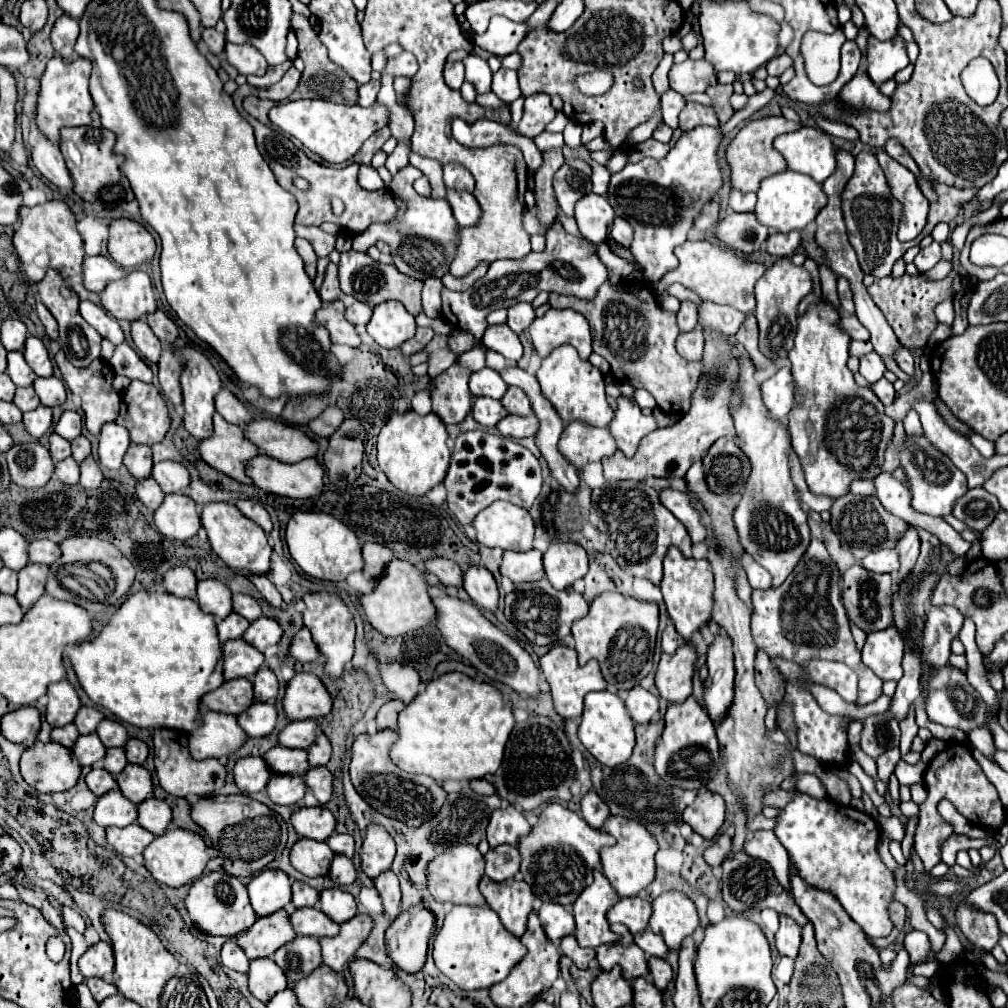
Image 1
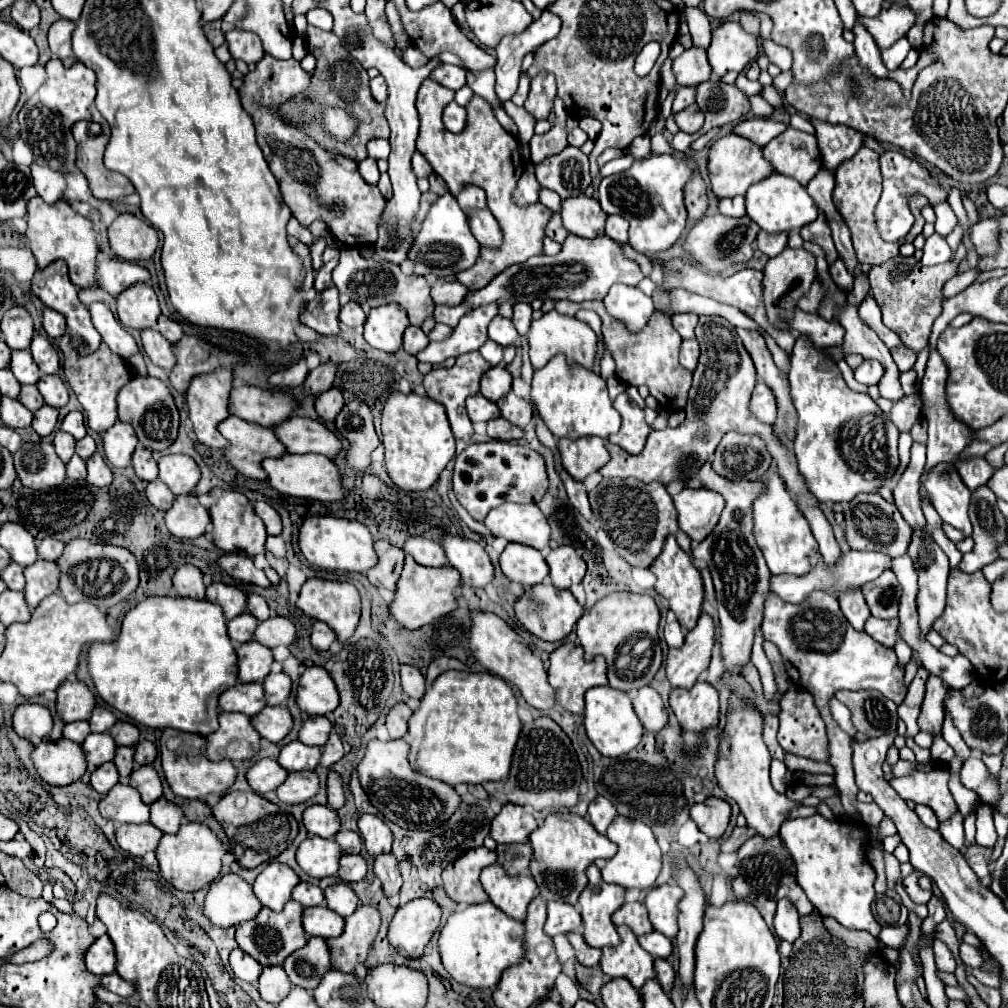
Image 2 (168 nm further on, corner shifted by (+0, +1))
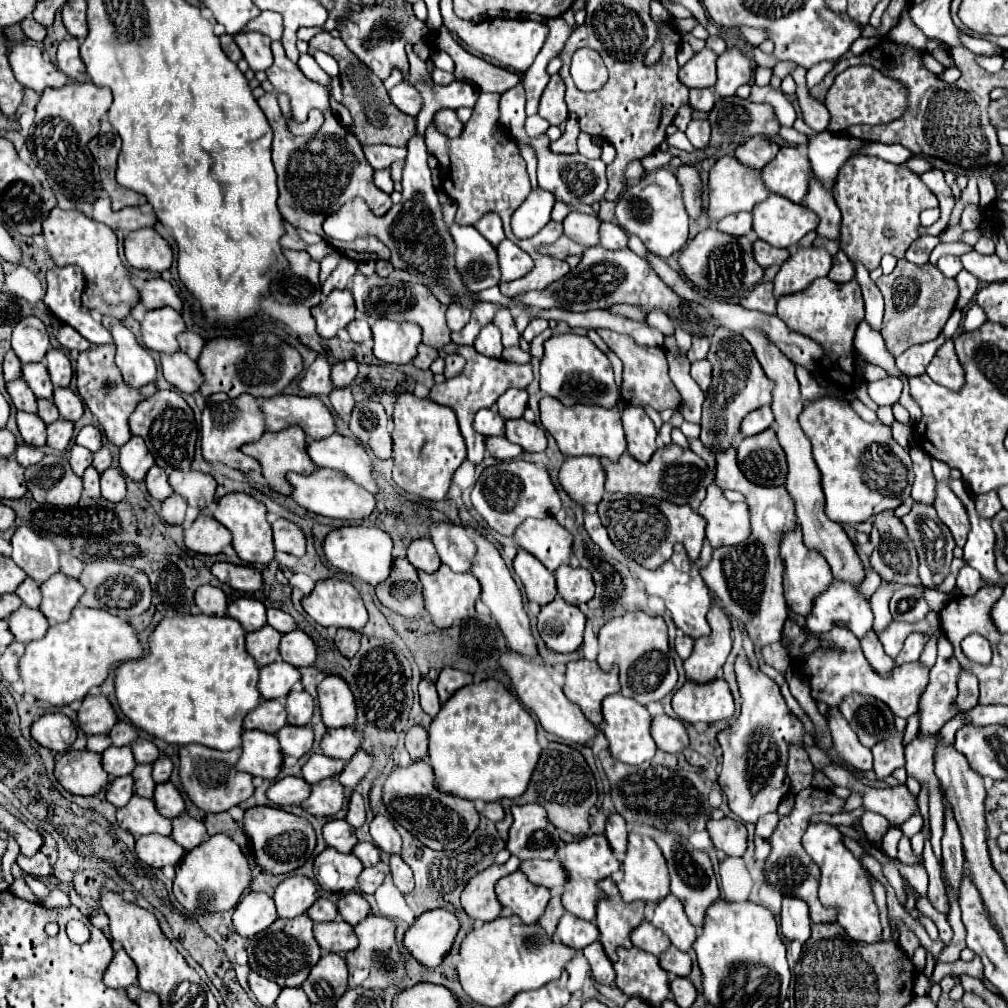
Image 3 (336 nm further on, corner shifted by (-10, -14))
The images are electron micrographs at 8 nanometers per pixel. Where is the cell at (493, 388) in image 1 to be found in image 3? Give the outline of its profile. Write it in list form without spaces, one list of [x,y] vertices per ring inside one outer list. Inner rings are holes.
[[[509,389],[497,399],[497,411],[503,419],[521,419],[527,407],[527,391],[523,389]]]

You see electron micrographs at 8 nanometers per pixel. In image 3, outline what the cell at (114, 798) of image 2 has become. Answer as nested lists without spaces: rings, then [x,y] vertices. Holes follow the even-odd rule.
[[[133,795],[125,807],[117,809],[117,823],[135,837],[149,833],[171,835],[171,819],[157,811],[153,799],[143,799],[139,795]]]

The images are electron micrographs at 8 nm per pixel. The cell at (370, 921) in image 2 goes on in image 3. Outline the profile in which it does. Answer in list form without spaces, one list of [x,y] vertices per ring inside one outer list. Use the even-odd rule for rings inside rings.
[[[367,915],[361,923],[355,925],[355,935],[359,937],[359,947],[347,953],[349,965],[349,987],[365,989],[387,989],[399,987],[405,979],[405,955],[395,943],[395,923],[387,917]]]

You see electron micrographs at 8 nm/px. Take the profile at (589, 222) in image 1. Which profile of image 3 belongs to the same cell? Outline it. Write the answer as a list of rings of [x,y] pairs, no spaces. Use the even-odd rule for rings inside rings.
[[[571,211],[565,219],[563,219],[563,233],[573,239],[575,243],[583,245],[583,247],[591,247],[597,245],[597,225],[599,225],[599,217],[593,215],[585,215],[579,211]]]

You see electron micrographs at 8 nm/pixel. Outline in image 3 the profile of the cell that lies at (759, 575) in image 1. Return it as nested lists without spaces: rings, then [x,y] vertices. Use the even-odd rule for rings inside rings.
[[[833,581],[829,585],[829,589],[815,599],[813,603],[813,611],[807,617],[807,629],[813,633],[827,633],[831,631],[835,625],[845,625],[851,629],[851,633],[857,639],[863,639],[871,627],[873,627],[873,613],[871,613],[871,605],[867,601],[867,597],[859,595],[859,587],[857,585],[847,585],[841,581]]]

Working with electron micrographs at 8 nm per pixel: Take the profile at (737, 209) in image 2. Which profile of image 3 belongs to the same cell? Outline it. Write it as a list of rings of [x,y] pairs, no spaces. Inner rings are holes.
[[[733,213],[717,221],[717,229],[729,235],[747,235],[751,231],[751,213]]]

